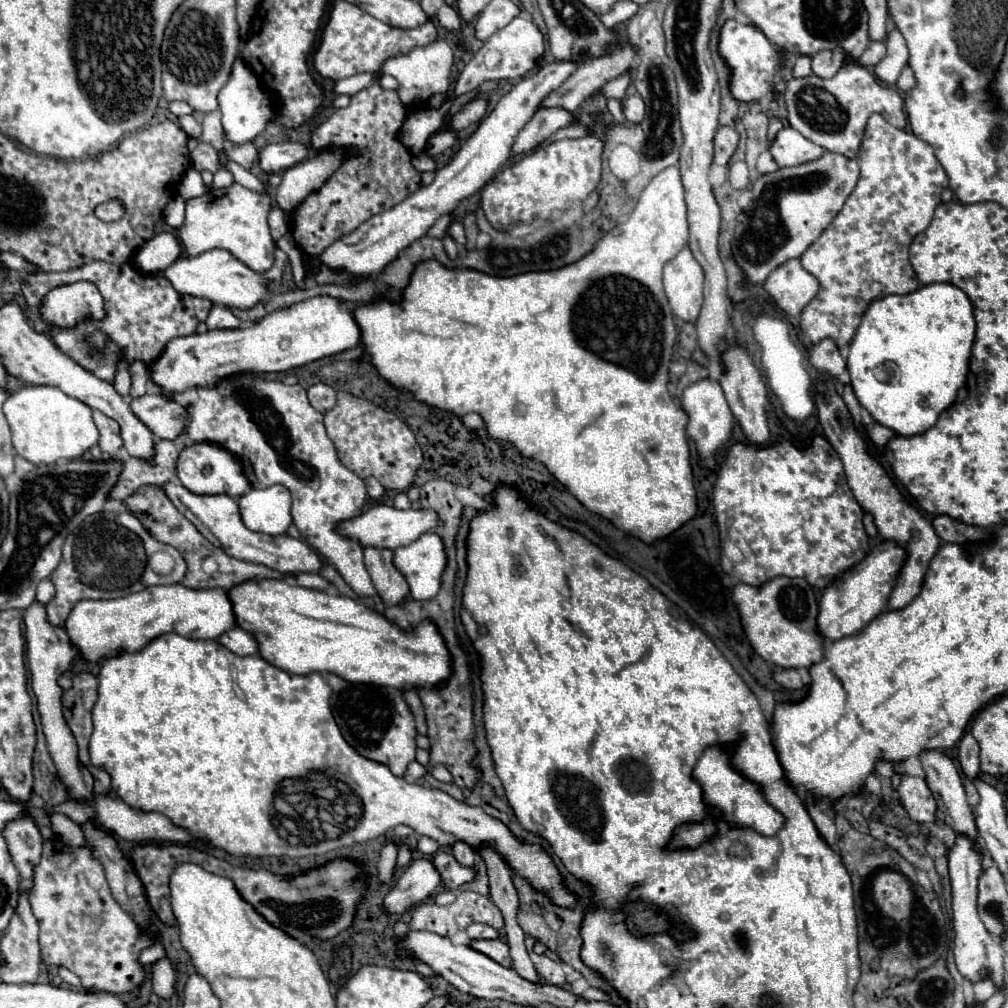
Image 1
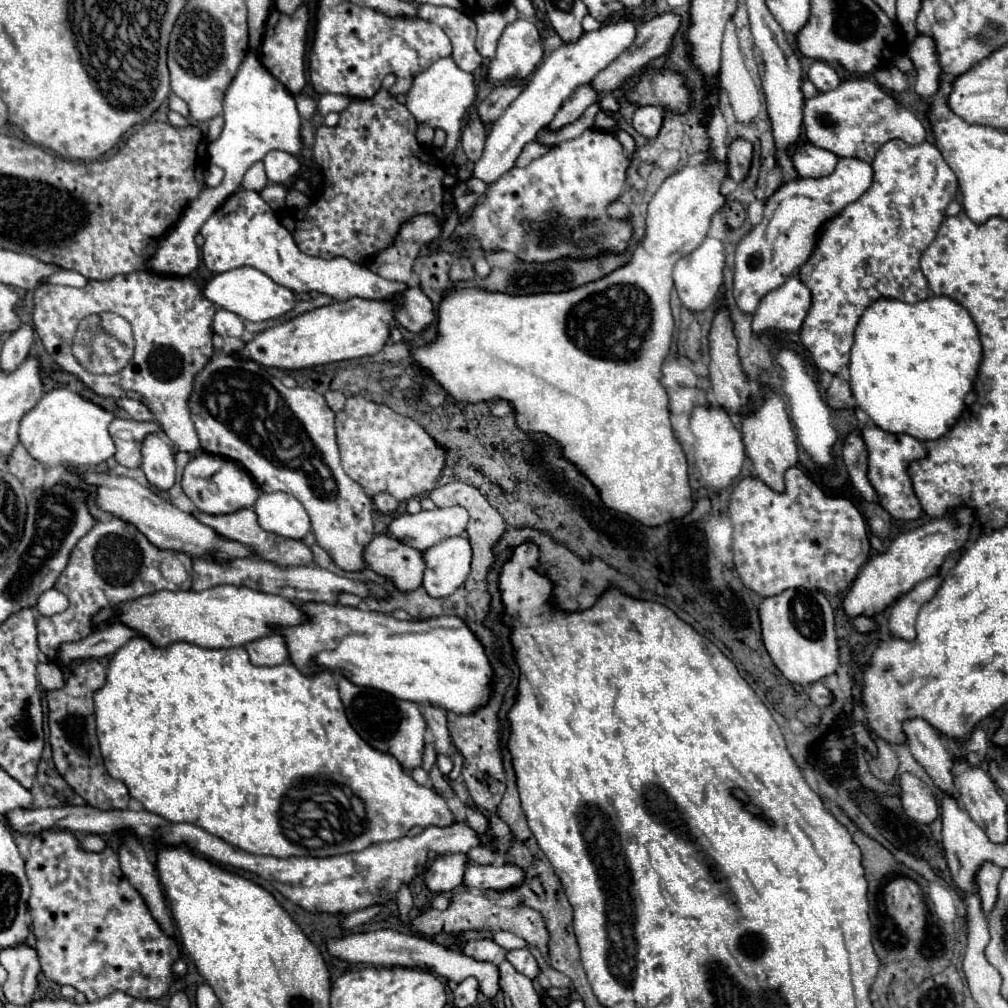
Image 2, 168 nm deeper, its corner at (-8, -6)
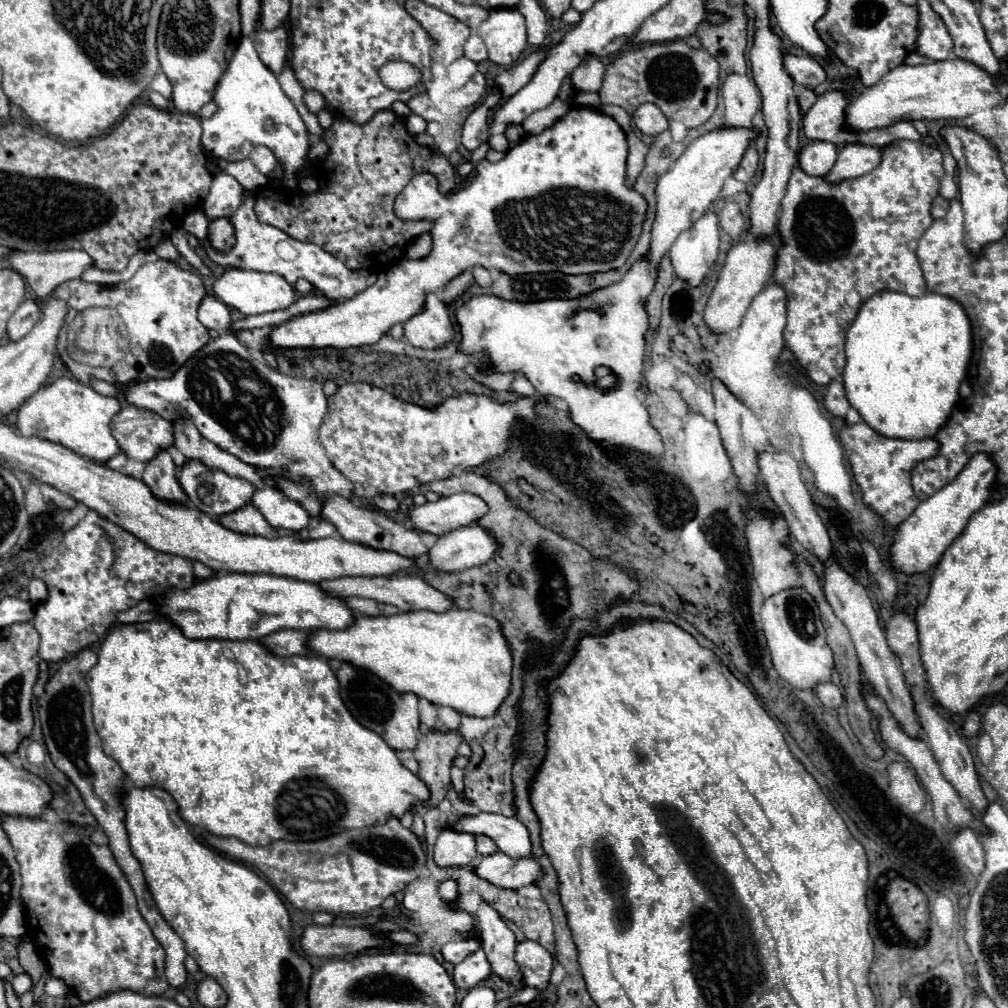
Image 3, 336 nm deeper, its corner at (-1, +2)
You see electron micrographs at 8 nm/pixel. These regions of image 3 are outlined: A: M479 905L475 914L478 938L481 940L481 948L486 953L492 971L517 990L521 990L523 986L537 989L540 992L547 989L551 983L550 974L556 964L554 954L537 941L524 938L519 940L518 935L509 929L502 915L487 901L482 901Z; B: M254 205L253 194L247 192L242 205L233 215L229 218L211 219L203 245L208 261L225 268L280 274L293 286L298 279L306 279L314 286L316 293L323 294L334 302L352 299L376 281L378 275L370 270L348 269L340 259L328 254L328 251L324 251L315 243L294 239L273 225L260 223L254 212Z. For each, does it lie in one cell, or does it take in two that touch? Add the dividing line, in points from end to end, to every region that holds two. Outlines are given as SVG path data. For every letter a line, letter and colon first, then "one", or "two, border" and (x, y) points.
A: two, border (519, 940), (516, 943), (513, 958), (515, 965), (520, 971), (523, 985)
B: two, border (229, 217), (234, 227), (234, 246), (226, 251), (217, 250), (209, 244), (206, 238)

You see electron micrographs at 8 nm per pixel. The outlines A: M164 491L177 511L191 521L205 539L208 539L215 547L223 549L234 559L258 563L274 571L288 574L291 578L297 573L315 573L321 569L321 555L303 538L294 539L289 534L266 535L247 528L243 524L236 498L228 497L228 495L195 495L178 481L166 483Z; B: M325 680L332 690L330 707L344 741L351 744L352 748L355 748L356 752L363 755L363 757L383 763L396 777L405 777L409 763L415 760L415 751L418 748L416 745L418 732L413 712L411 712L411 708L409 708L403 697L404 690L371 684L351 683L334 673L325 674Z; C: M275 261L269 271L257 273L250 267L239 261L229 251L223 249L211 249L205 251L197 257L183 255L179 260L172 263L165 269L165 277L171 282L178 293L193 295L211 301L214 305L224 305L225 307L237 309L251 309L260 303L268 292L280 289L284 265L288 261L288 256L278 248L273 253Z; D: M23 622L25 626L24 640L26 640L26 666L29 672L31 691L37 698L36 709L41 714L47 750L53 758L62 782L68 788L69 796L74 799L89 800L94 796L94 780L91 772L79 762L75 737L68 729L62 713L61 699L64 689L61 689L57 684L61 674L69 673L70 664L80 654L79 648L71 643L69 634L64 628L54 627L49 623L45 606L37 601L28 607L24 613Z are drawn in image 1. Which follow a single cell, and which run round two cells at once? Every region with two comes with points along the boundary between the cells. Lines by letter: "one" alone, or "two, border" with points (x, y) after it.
A: one
B: one
C: one
D: one

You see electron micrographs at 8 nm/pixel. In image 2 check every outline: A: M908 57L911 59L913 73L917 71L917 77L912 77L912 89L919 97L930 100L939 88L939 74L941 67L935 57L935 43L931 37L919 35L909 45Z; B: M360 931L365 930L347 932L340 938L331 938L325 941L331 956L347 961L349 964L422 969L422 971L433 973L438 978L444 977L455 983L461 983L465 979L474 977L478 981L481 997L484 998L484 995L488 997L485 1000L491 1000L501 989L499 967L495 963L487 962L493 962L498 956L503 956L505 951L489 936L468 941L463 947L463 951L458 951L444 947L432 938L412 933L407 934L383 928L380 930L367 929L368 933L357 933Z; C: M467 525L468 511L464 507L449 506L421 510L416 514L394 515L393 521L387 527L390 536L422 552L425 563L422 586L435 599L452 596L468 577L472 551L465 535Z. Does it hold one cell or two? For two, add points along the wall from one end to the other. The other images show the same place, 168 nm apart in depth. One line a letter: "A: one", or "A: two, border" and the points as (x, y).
A: one
B: two, border (462, 952), (478, 960), (488, 961)
C: two, border (464, 535), (449, 536), (429, 546), (422, 552)

